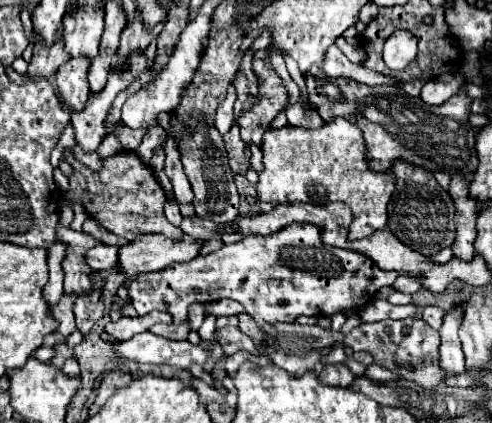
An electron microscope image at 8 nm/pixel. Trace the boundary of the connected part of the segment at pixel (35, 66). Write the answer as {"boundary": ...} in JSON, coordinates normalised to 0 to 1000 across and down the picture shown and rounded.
{"boundary":[[[118,92],[110,106],[89,106],[73,102],[69,106],[69,130],[57,154],[57,177],[89,177],[102,182],[118,168],[118,158],[142,139],[142,125],[130,121],[130,92]]]}

